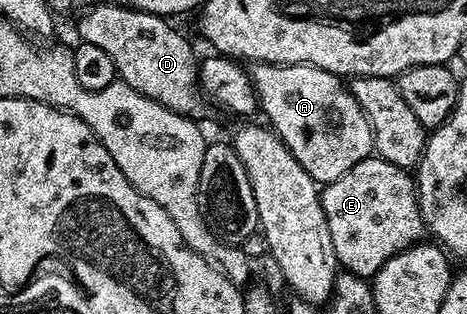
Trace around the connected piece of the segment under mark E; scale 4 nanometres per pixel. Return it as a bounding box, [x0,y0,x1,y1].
[320,154,427,278]

